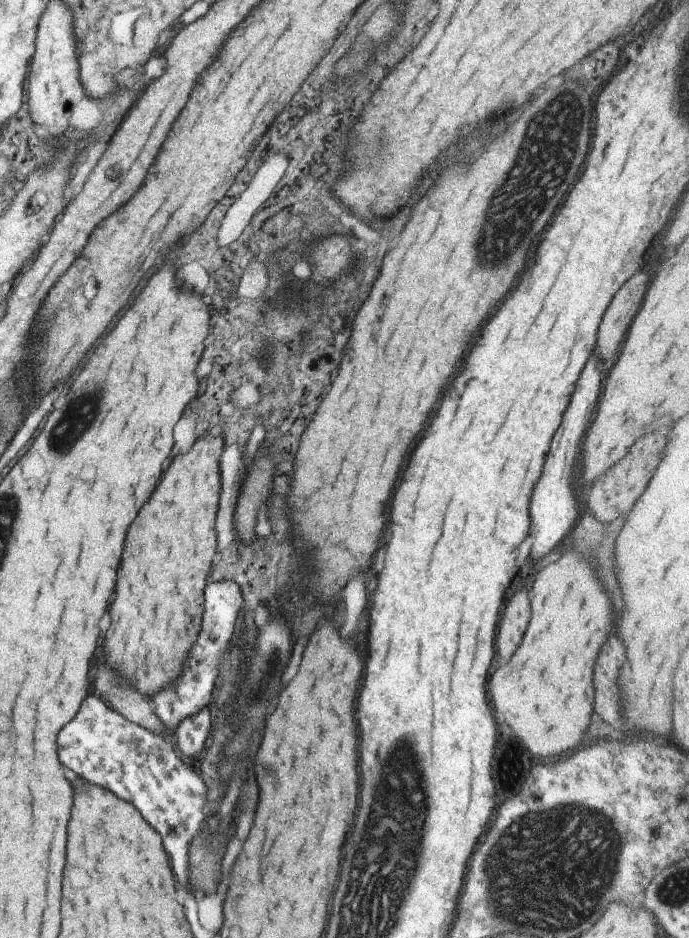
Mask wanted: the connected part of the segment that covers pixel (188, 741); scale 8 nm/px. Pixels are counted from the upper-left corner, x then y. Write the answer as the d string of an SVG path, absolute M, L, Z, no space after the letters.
M201 707L194 715L182 718L174 730L174 746L181 753L185 762L190 762L201 750L205 736L209 736L209 711Z

